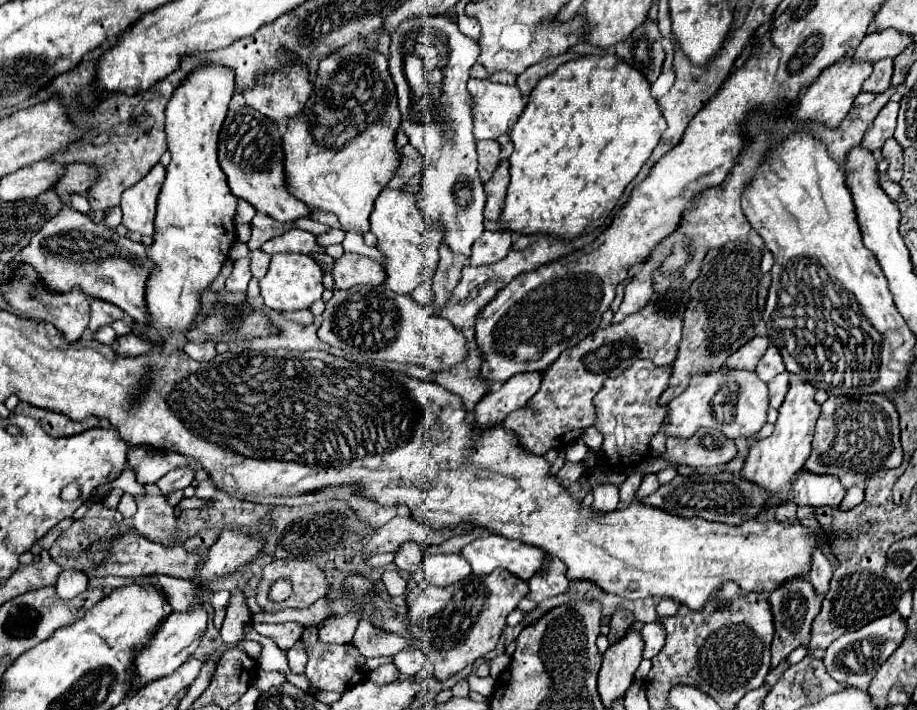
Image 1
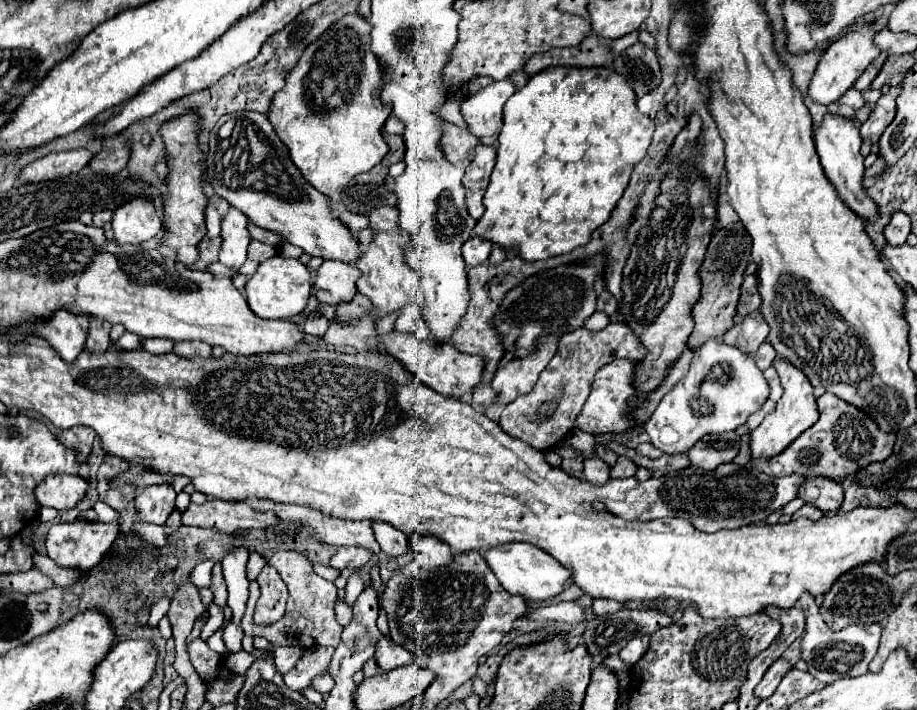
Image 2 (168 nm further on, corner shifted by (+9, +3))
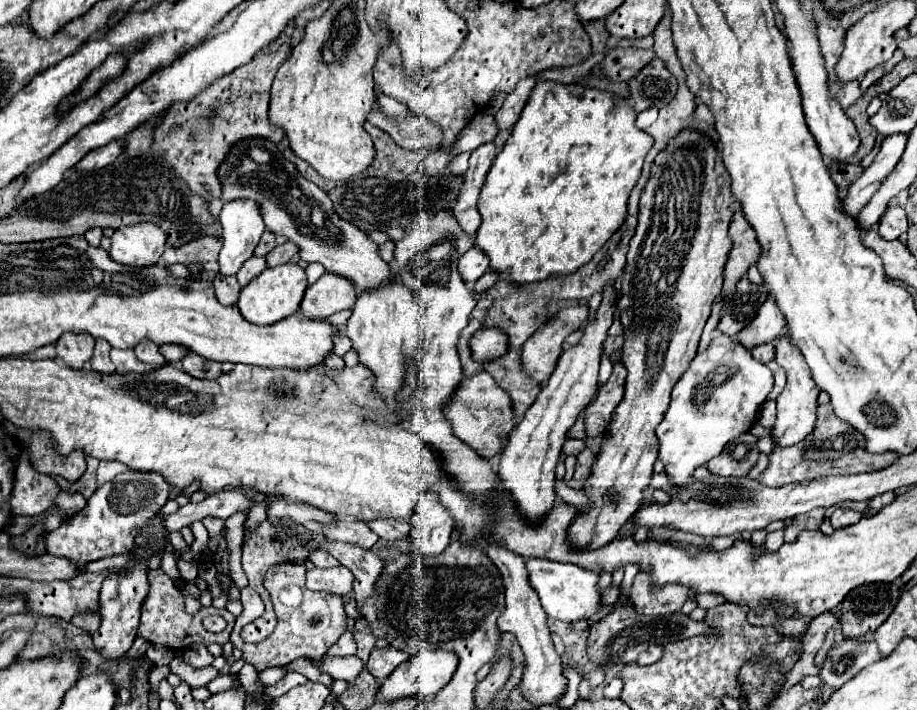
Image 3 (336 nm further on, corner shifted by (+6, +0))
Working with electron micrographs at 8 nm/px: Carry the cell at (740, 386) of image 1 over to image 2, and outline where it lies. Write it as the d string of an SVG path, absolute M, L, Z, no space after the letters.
M719 338L707 340L691 362L689 372L661 398L659 406L645 422L651 444L663 454L685 454L695 442L711 432L729 432L747 422L769 396L769 384L757 368L753 356L727 346Z

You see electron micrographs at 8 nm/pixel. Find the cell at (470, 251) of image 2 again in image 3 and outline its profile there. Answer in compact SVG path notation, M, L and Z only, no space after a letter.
M476 247L466 251L458 261L458 271L466 283L474 283L476 279L480 279L488 271L488 267L490 267L490 259L482 255L482 251Z

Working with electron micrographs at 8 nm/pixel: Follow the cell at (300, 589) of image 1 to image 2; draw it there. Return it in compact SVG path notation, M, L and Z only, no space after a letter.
M277 552L269 558L269 564L279 572L279 576L289 588L285 616L271 626L255 626L253 624L255 608L245 608L245 614L241 618L243 634L261 636L269 640L273 646L295 644L297 648L311 648L311 646L333 646L335 648L337 644L340 644L343 626L335 620L335 600L337 600L335 584L317 576L313 572L311 562L297 552Z

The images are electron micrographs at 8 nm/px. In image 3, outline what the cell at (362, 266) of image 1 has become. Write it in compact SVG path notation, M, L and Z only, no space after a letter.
M326 271L316 283L306 289L300 313L308 315L310 319L324 319L332 313L350 309L354 305L354 299L354 283L342 275Z

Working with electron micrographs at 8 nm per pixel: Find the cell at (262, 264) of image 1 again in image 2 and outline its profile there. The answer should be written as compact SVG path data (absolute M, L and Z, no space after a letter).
M251 242L251 244L249 244L249 254L247 254L247 258L249 258L249 260L255 260L255 262L263 262L263 260L267 260L267 258L273 258L275 254L277 254L277 248L267 246L267 244L263 244L263 242Z

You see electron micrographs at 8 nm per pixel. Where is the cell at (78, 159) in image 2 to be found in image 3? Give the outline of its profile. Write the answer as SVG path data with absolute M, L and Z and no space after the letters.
M110 143L110 147L100 147L84 155L74 169L76 171L94 171L94 169L110 165L120 155L122 155L122 143Z

